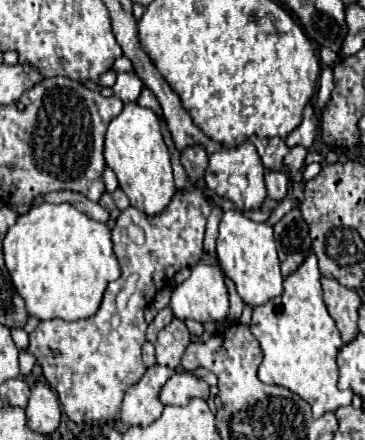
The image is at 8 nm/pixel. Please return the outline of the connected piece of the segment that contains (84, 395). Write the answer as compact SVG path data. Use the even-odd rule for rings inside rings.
M196 186L176 192L168 208L152 218L134 206L126 208L112 228L112 244L122 266L122 276L108 284L100 310L86 320L40 322L30 334L28 352L36 356L44 380L56 390L70 420L114 422L120 416L124 390L136 384L146 372L140 356L148 328L142 316L144 308L178 270L194 266L200 254L204 254L202 242L210 208L212 204ZM130 278L134 278L134 286L126 288Z

